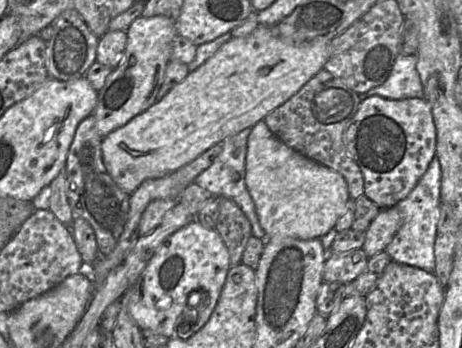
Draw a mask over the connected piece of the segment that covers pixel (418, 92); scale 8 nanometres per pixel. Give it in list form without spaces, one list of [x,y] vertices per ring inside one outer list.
[[[398,54],[388,78],[379,86],[359,94],[360,100],[370,96],[387,99],[424,98],[420,76],[416,70],[418,57]]]

